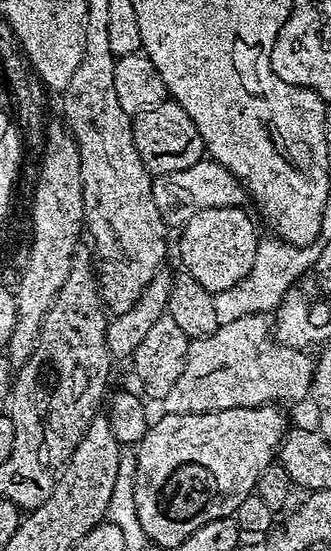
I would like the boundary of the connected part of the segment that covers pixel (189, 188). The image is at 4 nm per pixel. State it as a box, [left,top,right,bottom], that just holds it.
[152,159,246,228]

